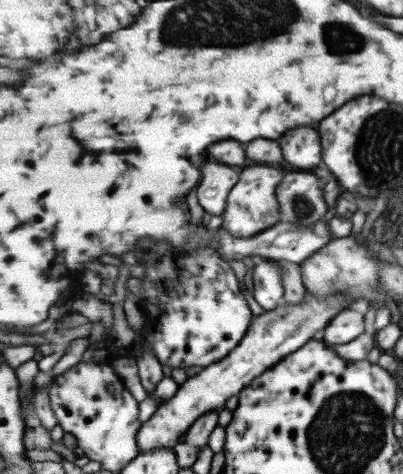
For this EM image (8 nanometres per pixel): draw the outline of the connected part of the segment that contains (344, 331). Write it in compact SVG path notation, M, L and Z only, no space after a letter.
M356 309L344 310L336 314L321 337L328 345L351 343L366 334L366 315Z

